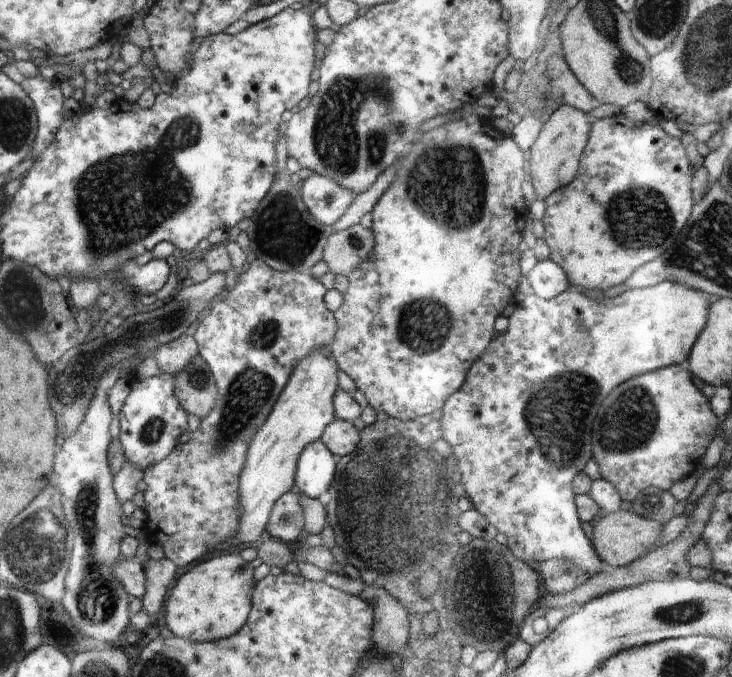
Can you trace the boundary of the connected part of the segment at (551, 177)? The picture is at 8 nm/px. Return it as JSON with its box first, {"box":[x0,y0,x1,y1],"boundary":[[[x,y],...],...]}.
{"box":[528,105,592,201],"boundary":[[[560,105],[548,118],[548,122],[541,126],[539,136],[528,151],[529,180],[534,185],[537,200],[545,201],[555,191],[567,187],[574,181],[592,123],[586,113],[569,105]]]}

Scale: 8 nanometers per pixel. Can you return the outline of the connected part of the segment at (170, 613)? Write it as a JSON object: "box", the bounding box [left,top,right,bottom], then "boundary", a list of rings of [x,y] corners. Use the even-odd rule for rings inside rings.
{"box":[166,554,254,643],"boundary":[[[222,554],[194,564],[186,574],[174,581],[166,596],[167,627],[176,636],[200,643],[227,639],[239,632],[251,613],[254,582],[248,563],[238,554]]]}

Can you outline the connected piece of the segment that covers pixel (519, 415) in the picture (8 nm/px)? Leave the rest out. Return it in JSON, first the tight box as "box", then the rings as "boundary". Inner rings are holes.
{"box":[439,282,708,576],"boundary":[[[660,282],[660,284],[656,284],[656,288],[630,287],[619,296],[601,300],[592,300],[584,294],[584,291],[578,292],[577,289],[570,286],[565,292],[552,299],[543,299],[536,294],[530,294],[517,303],[514,312],[508,318],[510,321],[508,330],[498,333],[496,340],[492,340],[492,344],[487,345],[483,351],[484,356],[480,356],[480,360],[476,360],[476,364],[472,364],[472,372],[467,373],[468,384],[464,384],[464,388],[460,388],[456,392],[456,396],[451,396],[448,399],[448,404],[443,405],[439,435],[450,444],[454,451],[455,460],[459,461],[461,482],[464,484],[464,492],[468,492],[473,509],[484,514],[487,522],[507,539],[506,546],[510,548],[515,557],[524,560],[524,563],[536,564],[537,566],[545,561],[568,560],[571,561],[570,564],[575,565],[574,568],[579,573],[586,573],[591,576],[598,575],[609,568],[604,564],[599,554],[594,552],[593,542],[586,538],[586,534],[580,528],[579,514],[576,514],[576,506],[574,506],[575,492],[572,492],[572,478],[579,475],[584,464],[592,458],[590,434],[592,434],[594,416],[596,416],[600,404],[604,402],[604,398],[610,394],[610,390],[616,388],[620,382],[624,382],[632,376],[644,374],[646,370],[652,372],[652,370],[658,370],[664,366],[680,365],[682,360],[685,361],[691,355],[691,349],[707,323],[708,300],[700,292],[690,290],[686,286],[672,284],[672,282]]]}

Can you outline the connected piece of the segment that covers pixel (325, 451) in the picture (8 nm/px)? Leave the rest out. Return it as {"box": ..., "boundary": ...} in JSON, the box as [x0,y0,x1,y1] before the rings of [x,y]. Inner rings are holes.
{"box":[295,438,337,499],"boundary":[[[321,438],[309,443],[299,456],[295,487],[309,498],[318,499],[331,487],[335,481],[334,472],[337,471],[334,456]]]}

